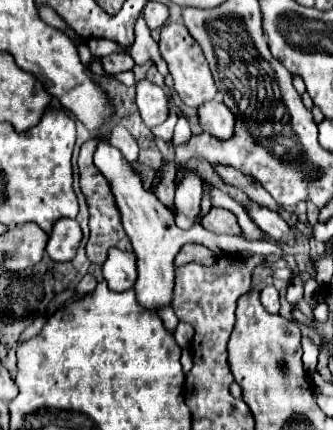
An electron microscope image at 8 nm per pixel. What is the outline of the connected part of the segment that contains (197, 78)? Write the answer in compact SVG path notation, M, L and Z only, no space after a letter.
M166 23L160 33L160 53L168 63L170 75L174 77L174 89L184 105L198 107L216 95L216 85L212 73L208 69L208 61L202 53L202 47L194 41L194 37L184 29L182 23Z

